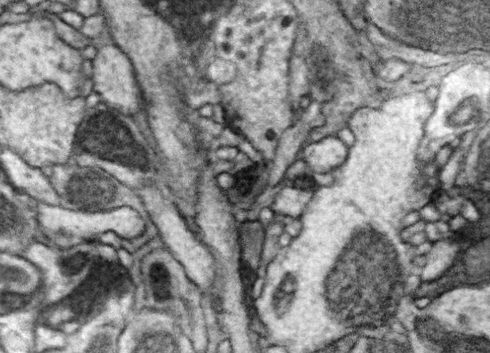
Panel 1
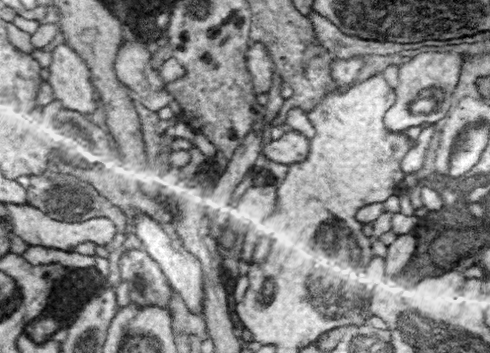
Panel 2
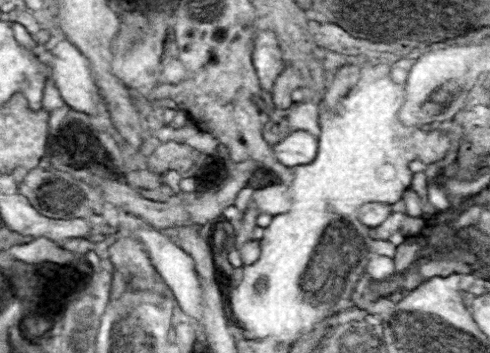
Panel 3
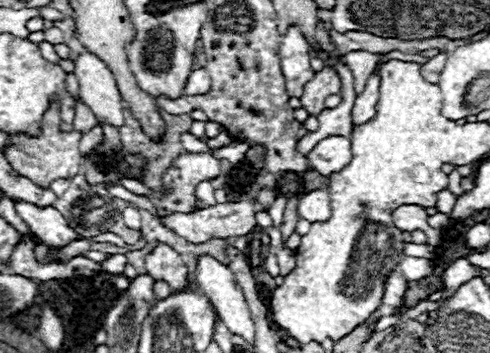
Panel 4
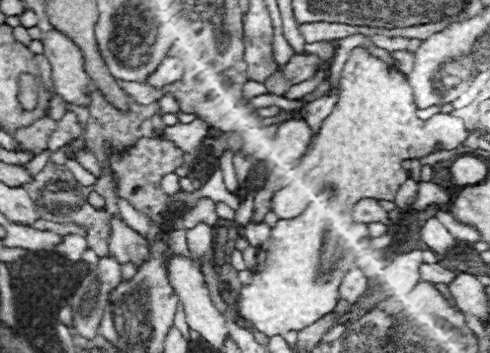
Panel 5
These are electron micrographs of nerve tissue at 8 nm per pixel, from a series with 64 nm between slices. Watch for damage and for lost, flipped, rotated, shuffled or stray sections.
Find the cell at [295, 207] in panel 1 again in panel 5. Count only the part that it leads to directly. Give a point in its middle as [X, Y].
[289, 203]

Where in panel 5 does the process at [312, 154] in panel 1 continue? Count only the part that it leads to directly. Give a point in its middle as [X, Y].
[293, 139]

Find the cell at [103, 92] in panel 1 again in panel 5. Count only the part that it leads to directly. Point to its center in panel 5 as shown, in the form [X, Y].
[70, 81]

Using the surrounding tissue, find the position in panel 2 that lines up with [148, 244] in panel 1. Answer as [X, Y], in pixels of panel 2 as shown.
[127, 254]

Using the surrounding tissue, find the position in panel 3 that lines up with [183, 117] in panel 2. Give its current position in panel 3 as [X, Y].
[190, 120]

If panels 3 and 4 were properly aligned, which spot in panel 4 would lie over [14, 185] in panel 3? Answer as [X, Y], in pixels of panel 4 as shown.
[49, 204]

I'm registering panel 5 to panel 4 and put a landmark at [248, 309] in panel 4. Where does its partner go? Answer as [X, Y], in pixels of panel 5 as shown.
[212, 302]

